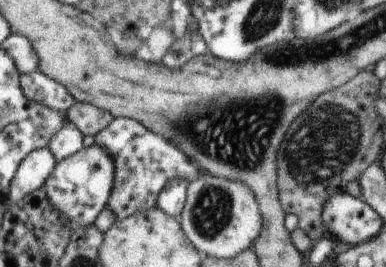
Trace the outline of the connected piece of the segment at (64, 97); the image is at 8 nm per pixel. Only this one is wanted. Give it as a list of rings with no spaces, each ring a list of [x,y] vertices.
[[[41,71],[23,74],[20,78],[24,92],[31,100],[67,114],[78,103],[66,85],[45,76]]]

